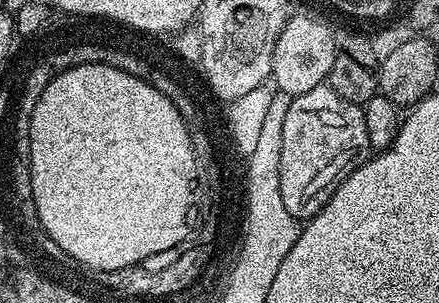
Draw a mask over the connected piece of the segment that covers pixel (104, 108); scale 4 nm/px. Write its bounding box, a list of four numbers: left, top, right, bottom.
[29,62,192,271]

